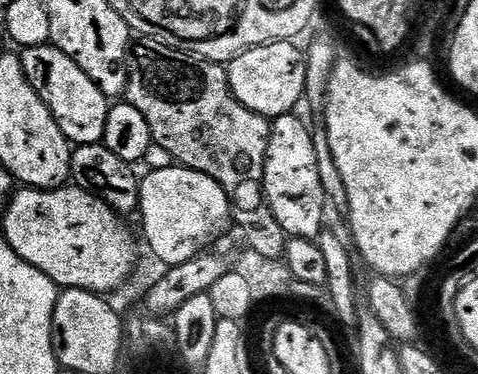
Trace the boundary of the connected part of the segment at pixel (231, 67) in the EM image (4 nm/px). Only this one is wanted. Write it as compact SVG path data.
M293 41L268 43L247 49L242 55L230 59L227 70L233 96L244 107L264 115L270 121L296 112L297 102L306 98L305 56L302 48L297 48L297 45Z

